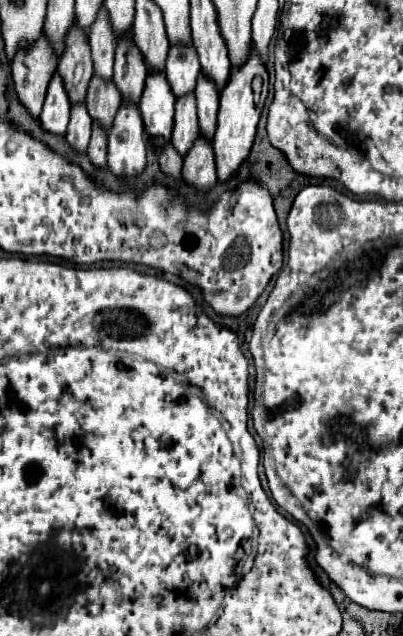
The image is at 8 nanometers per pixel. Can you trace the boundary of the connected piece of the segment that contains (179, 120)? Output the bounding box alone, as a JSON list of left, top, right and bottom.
[172,95,198,157]

